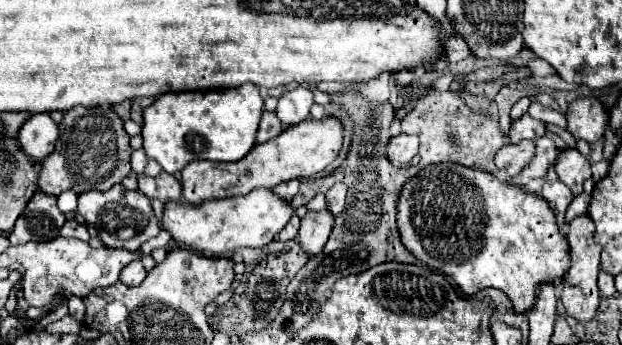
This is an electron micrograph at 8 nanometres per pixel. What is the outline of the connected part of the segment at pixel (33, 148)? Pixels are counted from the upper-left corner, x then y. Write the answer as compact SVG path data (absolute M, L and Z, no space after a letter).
M49 113L33 115L19 131L17 143L21 153L33 163L39 165L45 161L47 155L53 153L55 143L59 137L57 123L49 117Z

